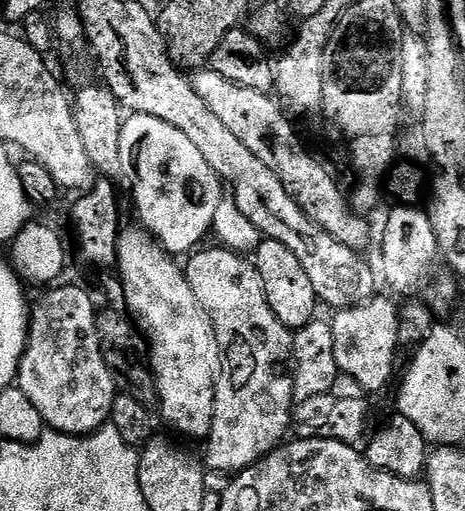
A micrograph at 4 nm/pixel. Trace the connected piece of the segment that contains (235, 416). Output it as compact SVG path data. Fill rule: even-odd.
M203 247L195 251L187 259L191 260L185 261L184 271L192 286L192 294L196 294L200 306L214 323L214 333L220 337L221 347L225 349L225 363L229 367L231 364L234 368L242 369L235 376L219 375L214 399L214 422L204 444L204 464L211 473L214 471L237 474L252 467L256 461L264 459L287 439L286 431L289 430L290 424L292 425L292 409L296 404L293 386L289 375L274 376L273 368L291 355L292 332L282 325L276 314L272 314L272 306L268 306L268 298L264 294L264 282L253 263L245 255L232 252L229 248L213 247Z

